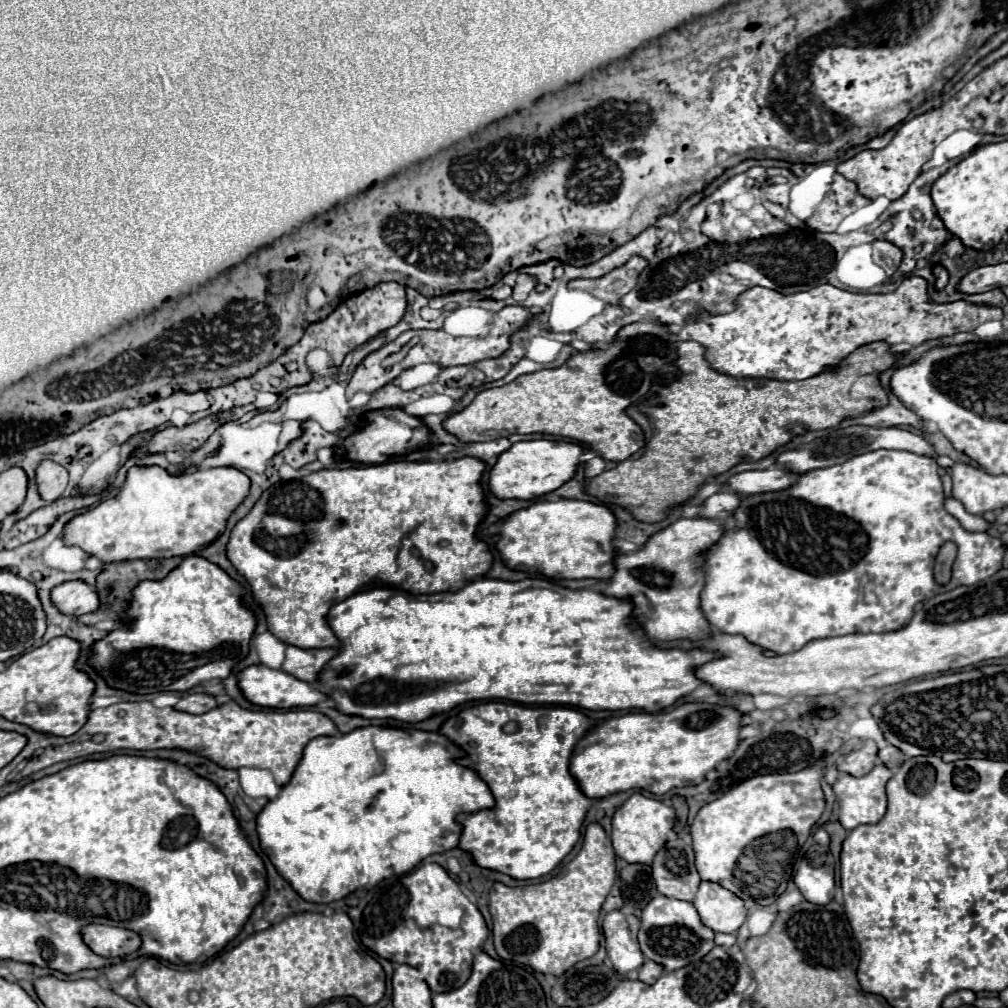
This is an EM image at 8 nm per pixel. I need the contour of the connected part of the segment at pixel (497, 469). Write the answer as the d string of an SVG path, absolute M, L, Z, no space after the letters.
M536 439L514 443L508 451L504 451L498 457L498 463L490 469L490 489L500 499L524 499L524 501L538 499L560 489L576 475L582 453L584 453L582 445L564 439L560 441Z

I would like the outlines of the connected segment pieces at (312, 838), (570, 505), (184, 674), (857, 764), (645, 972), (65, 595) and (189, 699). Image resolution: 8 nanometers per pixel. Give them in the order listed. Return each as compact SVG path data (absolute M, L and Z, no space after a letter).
M360 727L354 729L346 735L334 735L334 737L316 737L310 741L304 749L304 755L294 769L292 779L282 787L280 795L274 797L264 805L264 809L256 817L258 825L258 837L260 837L260 847L262 851L270 857L272 865L276 871L290 883L290 887L310 903L332 903L338 899L344 899L346 895L354 893L360 887L372 889L378 885L382 879L388 879L392 875L402 875L410 873L422 859L426 859L432 853L442 853L458 845L460 837L460 825L454 821L458 813L472 813L480 809L488 809L494 805L494 797L488 789L488 785L476 775L476 771L470 771L468 767L462 767L454 763L456 757L460 757L462 751L450 743L444 735L440 733L430 733L430 731L420 731L420 729L394 729L394 727Z
M536 501L502 523L498 551L510 569L542 573L550 579L610 579L614 575L616 515L592 501Z
M188 555L166 579L162 581L142 581L134 593L132 593L132 603L128 607L128 613L126 617L122 619L122 627L112 631L108 637L104 637L100 643L96 643L96 651L92 653L92 659L90 659L90 665L94 669L98 669L98 673L106 679L106 683L114 689L122 689L122 691L130 691L130 693L160 693L160 691L190 691L192 687L200 685L200 683L206 683L206 681L212 681L212 679L226 679L234 667L248 657L250 653L250 639L256 631L256 615L250 607L246 607L242 603L244 599L244 587L234 581L224 569L220 569L218 565L210 563L208 559L200 557L200 555Z
M866 741L860 749L854 749L836 761L838 771L854 775L854 777L862 777L862 775L870 773L870 769L876 765L876 753L878 753L876 743Z
M644 961L644 965L640 967L640 971L638 971L638 979L642 981L642 983L646 983L646 985L652 985L660 975L664 973L664 969L662 969L662 965L658 965L658 963L654 963L654 961Z
M66 581L50 591L56 607L66 615L84 615L100 609L100 595L86 581Z
M192 693L180 699L180 703L174 707L178 711L186 711L186 713L206 713L214 707L218 707L220 703L216 701L216 697L208 695L208 693Z

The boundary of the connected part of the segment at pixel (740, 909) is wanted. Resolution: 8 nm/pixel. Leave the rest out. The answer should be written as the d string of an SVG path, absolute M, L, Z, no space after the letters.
M702 881L694 897L700 921L714 933L736 933L746 919L746 907L740 897L718 883Z

